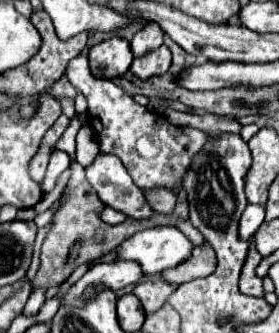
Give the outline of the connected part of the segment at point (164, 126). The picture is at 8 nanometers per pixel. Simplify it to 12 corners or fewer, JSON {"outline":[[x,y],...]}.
{"outline":[[87,56],[65,76],[87,98],[99,152],[123,160],[139,188],[173,188],[207,142],[173,126]]}

